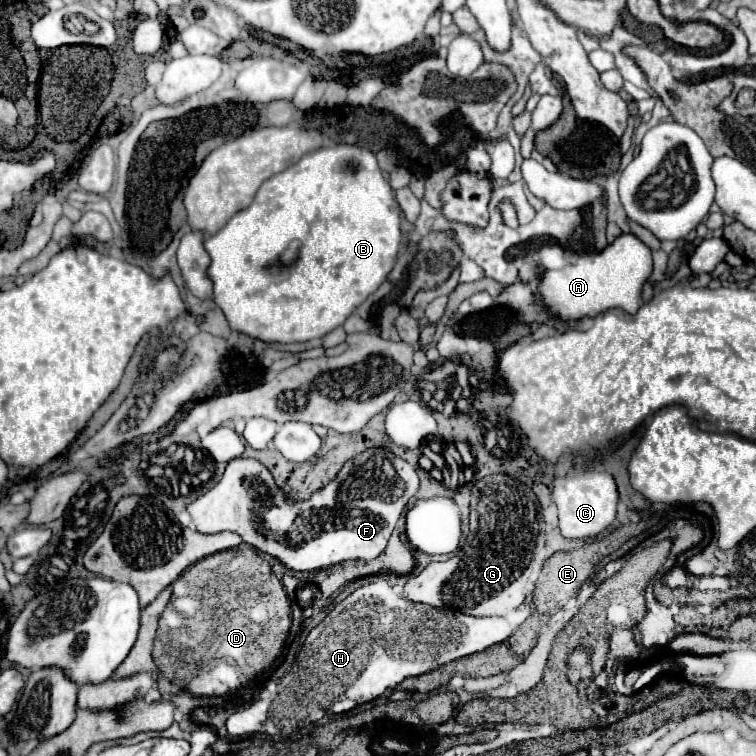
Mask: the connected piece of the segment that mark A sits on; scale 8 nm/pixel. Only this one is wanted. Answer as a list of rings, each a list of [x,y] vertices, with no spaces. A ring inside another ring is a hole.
[[[622,234],[602,254],[564,251],[565,257],[577,258],[576,264],[544,272],[542,280],[536,280],[536,296],[550,308],[552,314],[560,316],[562,320],[596,316],[610,308],[622,308],[628,314],[636,314],[642,284],[652,274],[652,254],[644,242],[640,242],[634,234]]]

